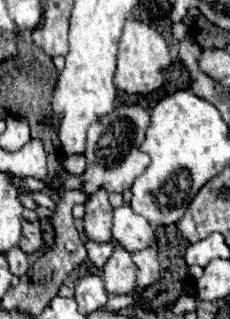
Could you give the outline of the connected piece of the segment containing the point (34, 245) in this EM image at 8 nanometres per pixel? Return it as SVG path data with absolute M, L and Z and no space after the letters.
M23 222L23 238L19 242L19 248L25 252L25 254L33 254L35 250L39 250L43 244L41 240L41 230L37 226L33 226L31 222Z

